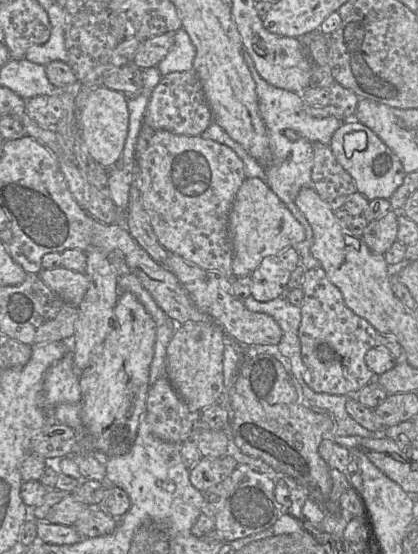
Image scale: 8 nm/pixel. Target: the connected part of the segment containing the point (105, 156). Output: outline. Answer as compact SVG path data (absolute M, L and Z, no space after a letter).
M99 86L89 94L79 119L82 139L91 157L106 169L120 162L129 127L127 97Z

